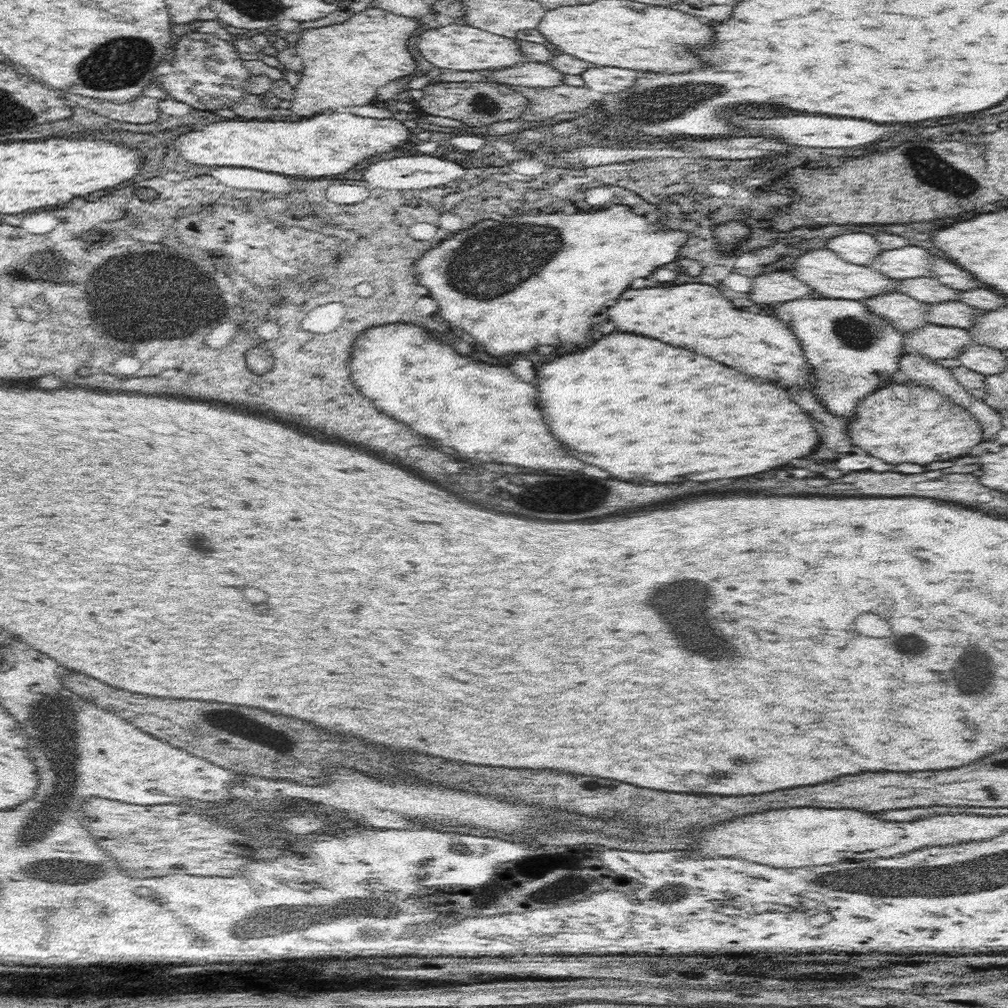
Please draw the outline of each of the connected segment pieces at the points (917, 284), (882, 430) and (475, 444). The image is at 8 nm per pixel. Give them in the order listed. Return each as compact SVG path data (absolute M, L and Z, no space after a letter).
M918 276L918 278L906 278L906 280L896 279L896 281L898 281L898 292L928 304L957 300L957 291L940 283L932 276Z
M892 380L884 388L866 395L858 404L855 412L858 412L856 422L850 424L850 436L852 442L866 452L870 452L876 458L882 458L890 464L930 464L930 462L944 462L954 460L958 456L964 456L970 452L972 446L982 442L982 424L962 406L954 404L948 396L936 392L932 387L926 387L916 381L898 382Z
M384 324L362 334L352 350L352 378L364 396L388 416L406 422L418 434L440 440L446 446L456 446L456 452L470 460L516 464L534 470L582 470L584 462L568 454L558 440L554 440L548 424L538 408L538 388L514 376L510 368L488 366L452 350L430 336L421 324Z

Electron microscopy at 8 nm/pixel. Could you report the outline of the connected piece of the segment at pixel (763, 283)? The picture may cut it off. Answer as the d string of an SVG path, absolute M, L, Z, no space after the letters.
M779 270L752 278L752 300L758 304L784 304L796 298L806 298L813 289L794 275L794 271Z

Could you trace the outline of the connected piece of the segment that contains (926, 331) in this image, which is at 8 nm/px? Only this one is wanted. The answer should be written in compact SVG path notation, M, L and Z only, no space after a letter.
M928 323L912 333L904 333L902 354L920 353L934 360L956 358L974 339L968 330Z

